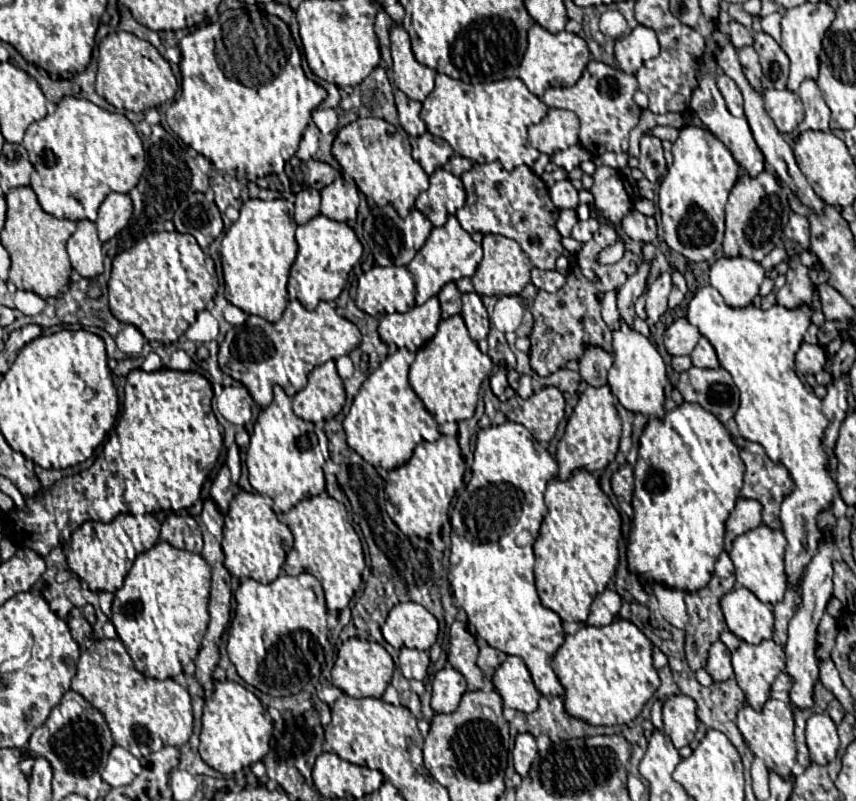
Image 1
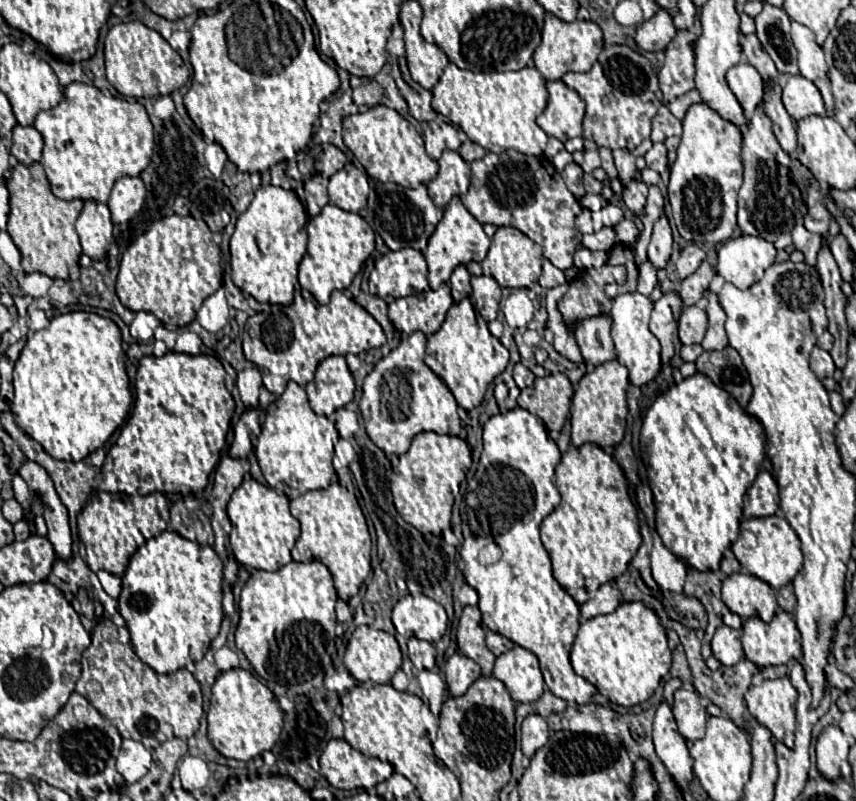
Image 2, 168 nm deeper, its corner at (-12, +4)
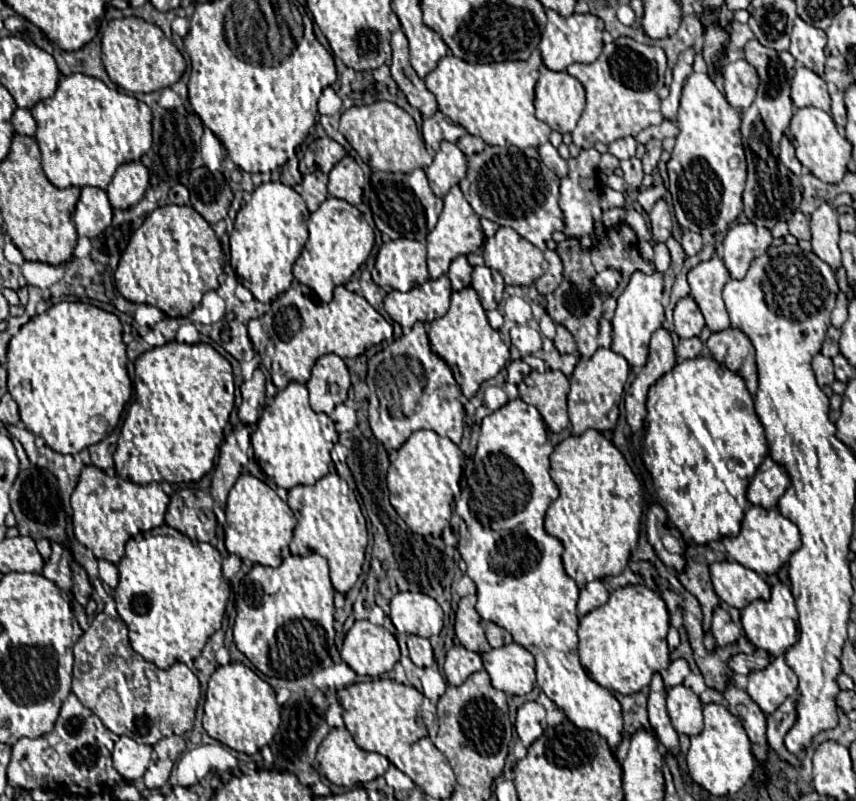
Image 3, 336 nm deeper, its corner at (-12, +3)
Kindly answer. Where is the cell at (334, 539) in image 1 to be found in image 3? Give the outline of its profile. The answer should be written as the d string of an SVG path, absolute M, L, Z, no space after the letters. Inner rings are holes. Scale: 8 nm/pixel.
M328 474L318 480L314 486L296 486L288 492L288 506L292 508L298 526L294 529L289 545L293 555L306 556L310 553L320 554L328 560L332 586L346 594L362 574L364 554L368 546L366 520L362 516L360 504L354 491L338 474Z

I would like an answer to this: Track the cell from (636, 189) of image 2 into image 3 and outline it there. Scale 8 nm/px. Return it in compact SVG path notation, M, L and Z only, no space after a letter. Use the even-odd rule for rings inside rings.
M628 158L624 162L620 162L620 168L624 172L624 180L628 184L630 190L640 190L642 186L642 178L644 178L644 172L642 172L642 162L638 158Z

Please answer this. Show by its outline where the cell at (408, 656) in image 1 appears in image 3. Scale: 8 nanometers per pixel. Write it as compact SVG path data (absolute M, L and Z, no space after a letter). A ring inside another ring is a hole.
M410 636L408 638L409 657L416 666L420 668L428 668L435 663L433 648L426 638L420 636Z

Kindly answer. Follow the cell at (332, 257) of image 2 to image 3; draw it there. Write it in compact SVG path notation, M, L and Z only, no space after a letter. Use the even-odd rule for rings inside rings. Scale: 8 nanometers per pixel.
M326 198L320 204L320 208L310 214L307 226L310 230L310 238L304 250L308 252L310 258L296 260L294 278L300 284L312 288L322 302L330 302L332 290L340 284L346 284L352 278L352 274L370 256L372 246L374 246L374 232L358 208L338 198Z

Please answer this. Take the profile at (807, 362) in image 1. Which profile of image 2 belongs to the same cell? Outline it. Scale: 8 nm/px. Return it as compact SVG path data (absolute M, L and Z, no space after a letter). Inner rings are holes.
M814 347L814 349L812 349L812 355L810 355L810 367L812 367L812 371L818 375L818 379L832 377L834 371L836 371L830 353L824 351L824 349L820 349L820 347Z

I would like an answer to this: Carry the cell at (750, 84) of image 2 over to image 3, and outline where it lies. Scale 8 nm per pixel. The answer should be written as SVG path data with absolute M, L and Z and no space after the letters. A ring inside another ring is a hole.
M736 60L724 68L724 96L734 108L746 110L756 98L758 84L756 68L746 60Z

